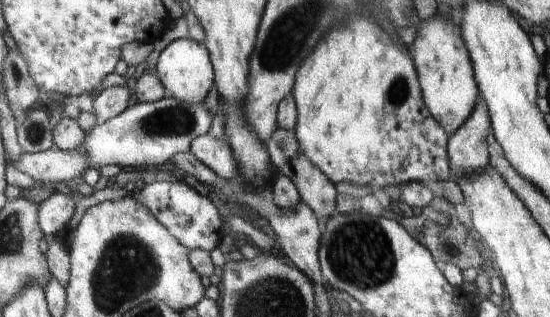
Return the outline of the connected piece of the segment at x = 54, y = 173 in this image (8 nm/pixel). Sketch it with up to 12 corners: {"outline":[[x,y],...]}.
{"outline":[[83,151],[23,155],[18,169],[45,183],[89,169]]}

